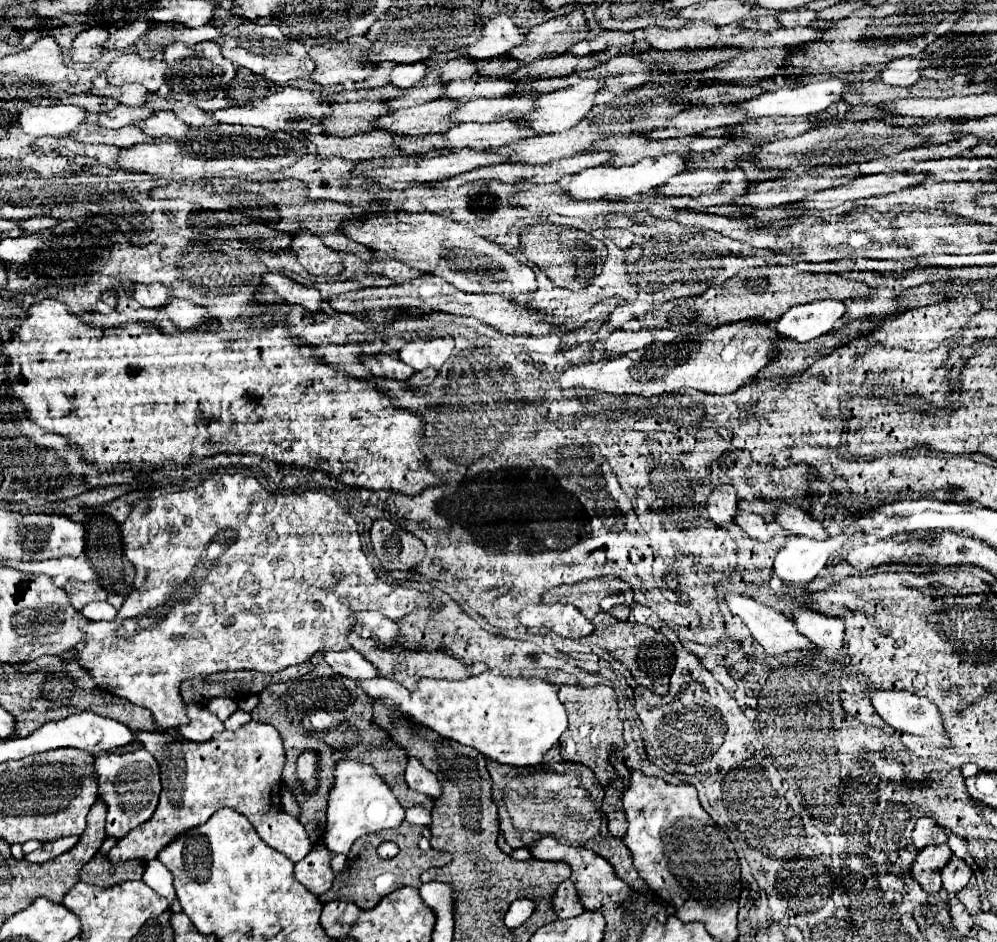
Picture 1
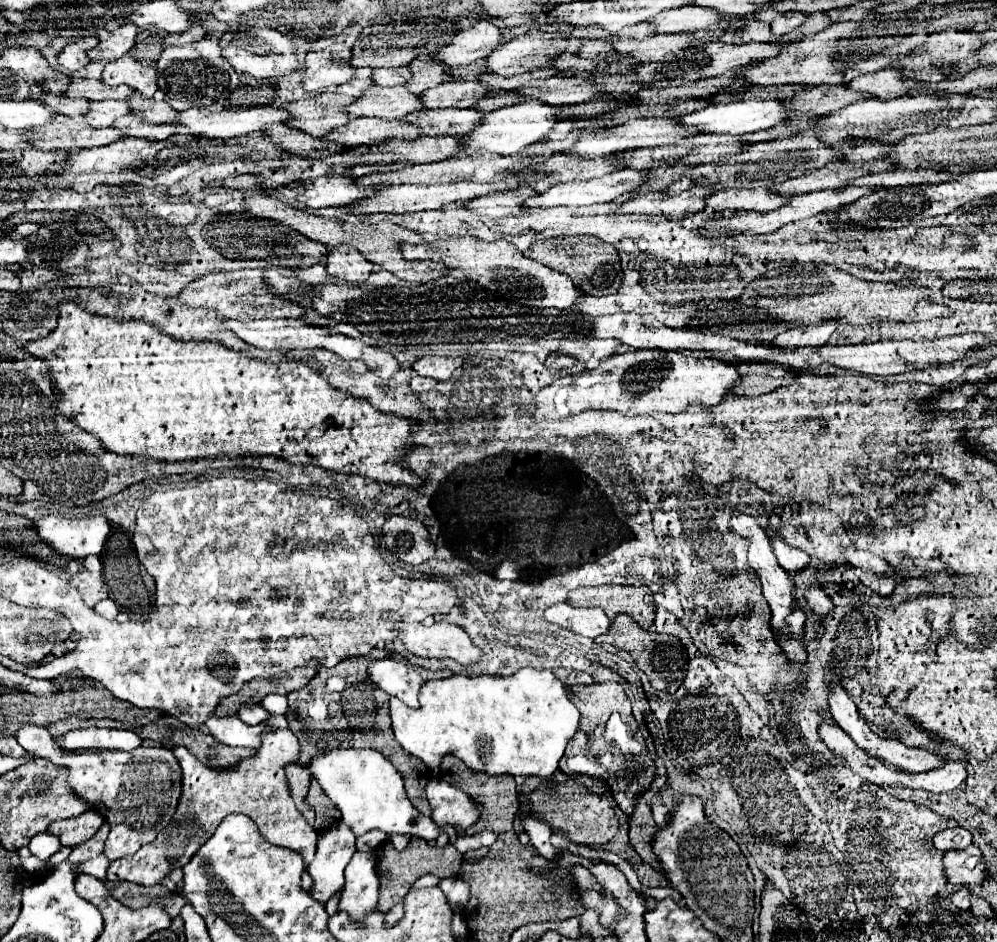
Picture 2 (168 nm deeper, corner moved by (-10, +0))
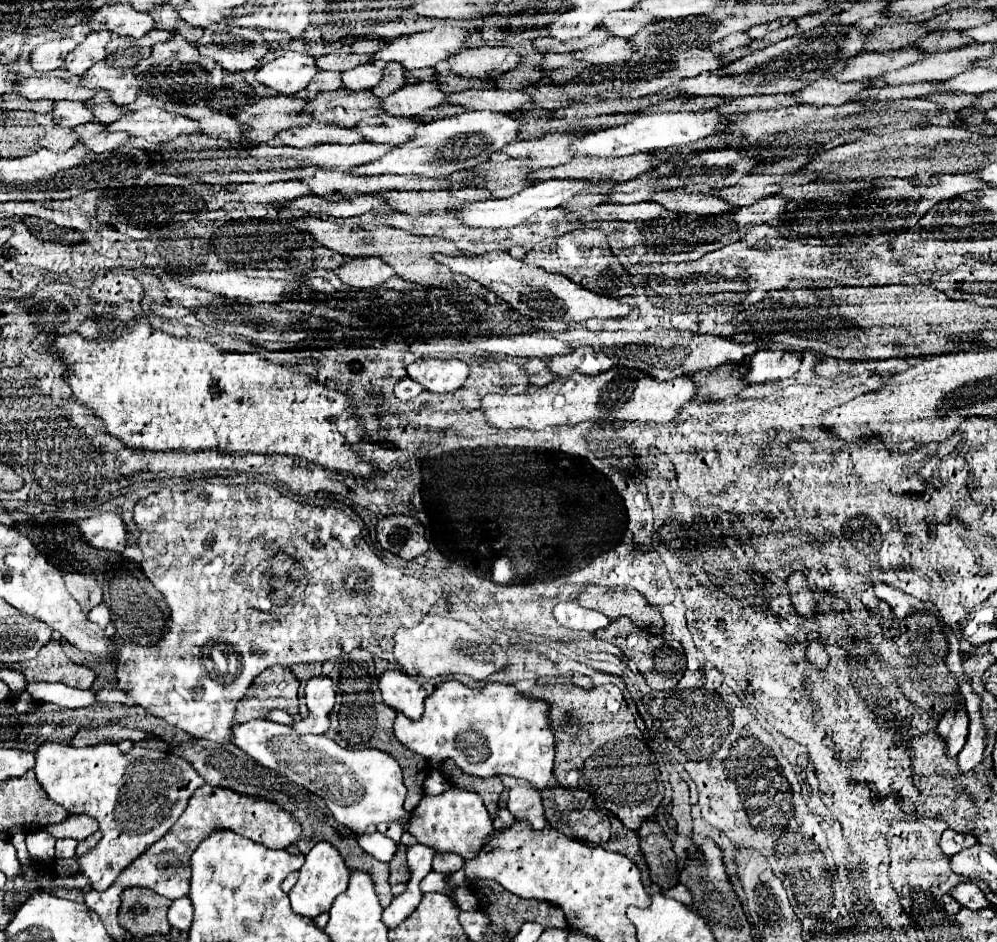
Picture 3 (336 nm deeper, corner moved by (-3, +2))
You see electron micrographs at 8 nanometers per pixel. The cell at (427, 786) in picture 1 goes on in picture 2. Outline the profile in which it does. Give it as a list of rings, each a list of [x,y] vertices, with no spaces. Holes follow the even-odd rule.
[[[432,778],[426,784],[426,796],[432,806],[432,820],[438,826],[452,824],[452,826],[468,828],[480,816],[474,802],[470,800],[470,796],[466,792],[462,792],[460,788],[450,786],[444,780]]]

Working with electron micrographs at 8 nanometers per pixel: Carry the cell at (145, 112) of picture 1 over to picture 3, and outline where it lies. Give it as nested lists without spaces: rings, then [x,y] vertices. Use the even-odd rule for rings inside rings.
[[[55,102],[51,114],[61,128],[75,128],[93,120],[93,112],[83,102]]]

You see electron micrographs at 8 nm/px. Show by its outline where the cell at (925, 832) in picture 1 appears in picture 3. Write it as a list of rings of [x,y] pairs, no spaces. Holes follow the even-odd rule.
[[[945,830],[941,836],[941,850],[947,856],[955,856],[957,852],[961,852],[963,848],[971,848],[977,844],[977,838],[973,834],[959,834],[955,830]]]

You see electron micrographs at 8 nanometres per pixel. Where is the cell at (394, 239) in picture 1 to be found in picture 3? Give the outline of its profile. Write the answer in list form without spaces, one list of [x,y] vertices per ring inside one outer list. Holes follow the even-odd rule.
[[[491,252],[485,256],[477,256],[477,258],[469,258],[469,256],[451,258],[451,256],[437,254],[435,260],[449,266],[453,272],[479,282],[481,286],[491,290],[499,300],[507,302],[511,308],[531,318],[565,320],[569,324],[569,322],[585,322],[589,318],[599,318],[599,320],[625,318],[631,314],[631,306],[619,302],[617,298],[599,296],[579,284],[573,284],[569,278],[561,274],[549,274],[541,268],[525,264],[523,260],[515,260],[503,252]]]

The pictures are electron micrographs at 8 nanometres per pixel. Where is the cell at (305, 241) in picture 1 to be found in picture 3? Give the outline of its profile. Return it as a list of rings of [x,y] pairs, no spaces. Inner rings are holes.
[[[347,258],[347,262],[337,270],[337,276],[347,286],[367,290],[383,286],[395,276],[395,270],[381,258]]]

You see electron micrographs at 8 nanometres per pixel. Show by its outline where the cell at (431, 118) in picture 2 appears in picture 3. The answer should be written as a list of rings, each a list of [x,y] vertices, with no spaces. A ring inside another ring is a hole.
[[[371,116],[367,120],[359,120],[355,130],[361,134],[363,142],[371,144],[405,144],[413,138],[415,128],[419,126],[417,120],[411,118],[393,118],[393,116]]]

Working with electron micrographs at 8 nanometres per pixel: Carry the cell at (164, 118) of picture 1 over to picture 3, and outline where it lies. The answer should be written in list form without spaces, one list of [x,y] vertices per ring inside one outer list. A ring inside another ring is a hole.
[[[89,122],[79,128],[73,128],[73,132],[79,136],[79,144],[85,146],[91,152],[111,152],[115,150],[121,142],[125,142],[129,136],[125,132],[105,132],[105,124],[99,122]]]

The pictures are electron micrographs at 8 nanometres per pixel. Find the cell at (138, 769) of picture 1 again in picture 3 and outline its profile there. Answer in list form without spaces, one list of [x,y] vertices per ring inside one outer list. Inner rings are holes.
[[[47,742],[41,744],[35,758],[37,764],[33,770],[49,798],[69,814],[85,814],[99,822],[103,838],[91,852],[77,858],[79,874],[87,876],[99,892],[107,890],[123,868],[171,830],[193,792],[205,784],[203,776],[187,760],[141,746],[135,746],[129,754],[121,754],[117,744],[75,748]]]

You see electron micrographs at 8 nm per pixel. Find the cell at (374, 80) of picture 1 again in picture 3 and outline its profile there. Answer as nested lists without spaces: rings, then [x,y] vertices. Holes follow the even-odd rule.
[[[320,71],[317,74],[321,74],[318,79],[318,75],[314,80],[308,84],[305,88],[306,97],[312,99],[316,94],[323,91],[335,91],[337,88],[341,88],[341,72],[332,71]]]

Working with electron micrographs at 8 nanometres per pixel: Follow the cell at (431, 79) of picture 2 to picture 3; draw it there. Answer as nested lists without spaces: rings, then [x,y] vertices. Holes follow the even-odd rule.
[[[387,64],[387,68],[383,70],[383,80],[371,90],[375,96],[383,98],[383,96],[389,96],[389,92],[395,92],[397,88],[401,88],[405,84],[405,68],[401,64]]]

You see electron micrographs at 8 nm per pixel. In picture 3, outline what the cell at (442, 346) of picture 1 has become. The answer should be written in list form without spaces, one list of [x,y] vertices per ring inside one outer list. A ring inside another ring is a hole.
[[[421,360],[407,366],[411,380],[419,382],[429,392],[455,392],[469,376],[469,366],[463,360]]]

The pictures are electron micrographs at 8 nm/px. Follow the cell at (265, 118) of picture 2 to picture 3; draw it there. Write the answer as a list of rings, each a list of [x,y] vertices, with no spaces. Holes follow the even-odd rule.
[[[145,108],[121,114],[115,122],[105,126],[109,132],[127,132],[129,136],[145,138],[148,143],[161,146],[179,134],[199,132],[199,122],[185,116],[175,116],[163,108]]]

